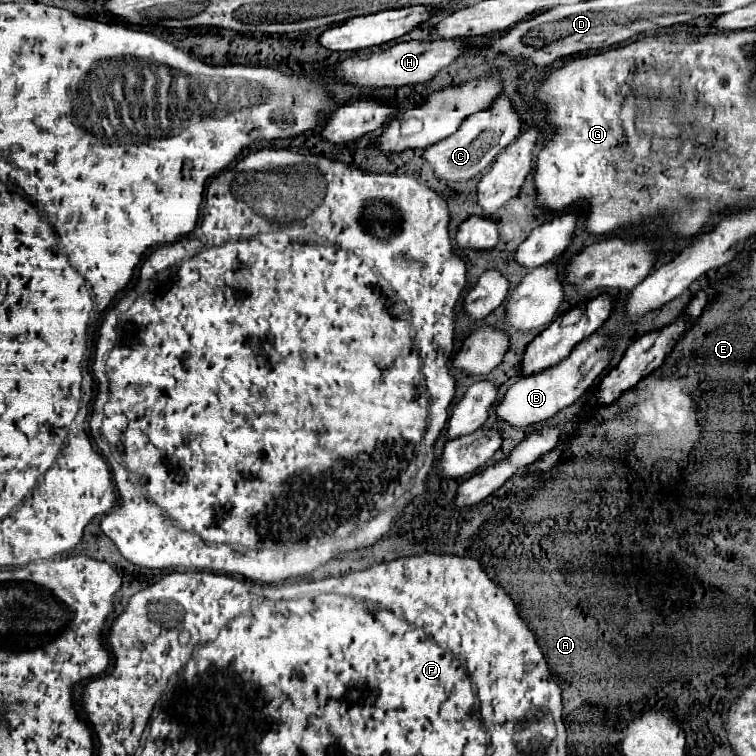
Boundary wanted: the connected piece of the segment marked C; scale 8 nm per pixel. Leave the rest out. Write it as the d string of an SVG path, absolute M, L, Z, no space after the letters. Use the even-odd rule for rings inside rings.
M500 96L492 102L490 108L468 116L452 136L426 148L422 158L428 164L432 164L438 180L468 182L474 176L482 174L494 162L494 158L518 136L518 132L520 132L520 116L516 114L510 100Z

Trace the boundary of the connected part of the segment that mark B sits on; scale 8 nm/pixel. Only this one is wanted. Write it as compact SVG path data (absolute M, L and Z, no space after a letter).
M594 334L590 336L588 340L580 342L572 354L558 362L556 366L536 374L536 376L528 376L528 378L522 378L518 380L516 384L512 384L508 388L508 392L504 394L502 402L496 406L496 418L510 424L510 426L516 426L516 428L524 428L524 426L530 426L530 424L538 424L538 422L544 422L548 418L552 418L554 414L558 414L558 410L574 404L594 382L596 378L602 374L602 370L606 370L606 366L602 368L600 360L596 364L592 364L590 368L584 368L586 360L598 352L598 348L602 348L608 340Z

